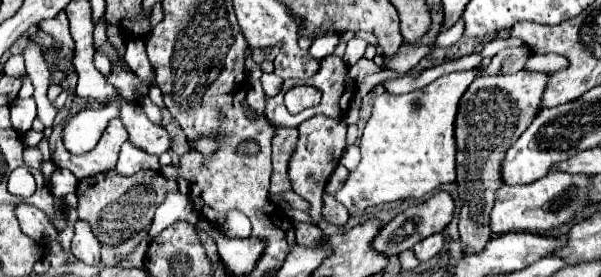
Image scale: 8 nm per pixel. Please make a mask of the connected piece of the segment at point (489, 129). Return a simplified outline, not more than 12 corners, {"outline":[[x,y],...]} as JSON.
{"outline":[[550,74],[478,76],[456,116],[464,254],[494,236],[502,160]]}

